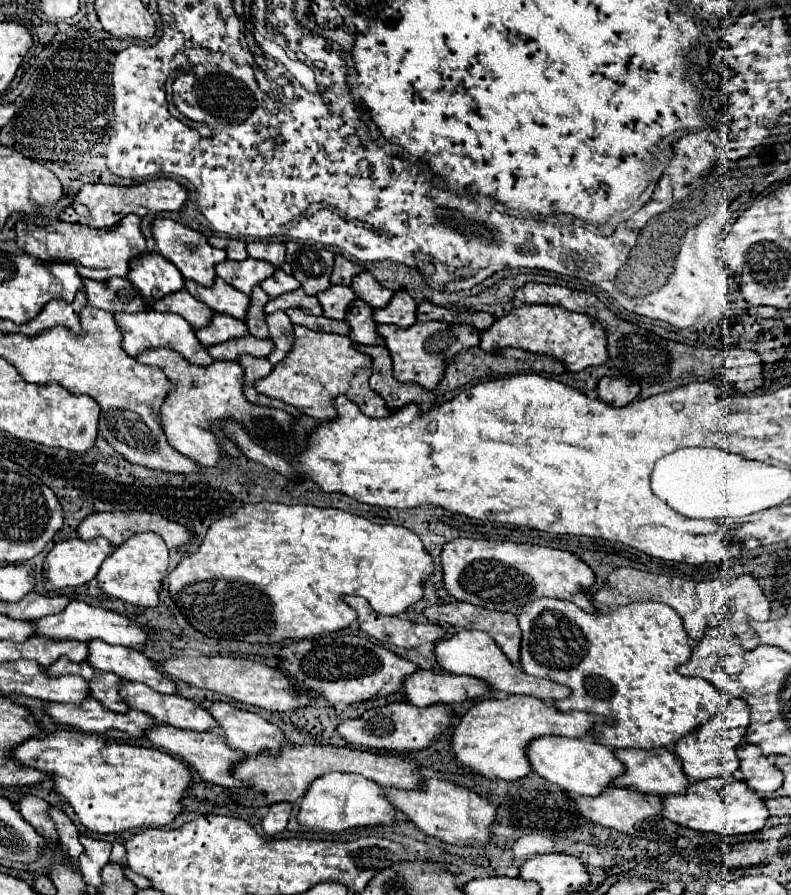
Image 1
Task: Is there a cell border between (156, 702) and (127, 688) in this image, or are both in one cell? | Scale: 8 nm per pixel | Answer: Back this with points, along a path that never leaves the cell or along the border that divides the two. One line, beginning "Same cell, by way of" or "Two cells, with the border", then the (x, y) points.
Same cell, by way of (149, 694)

